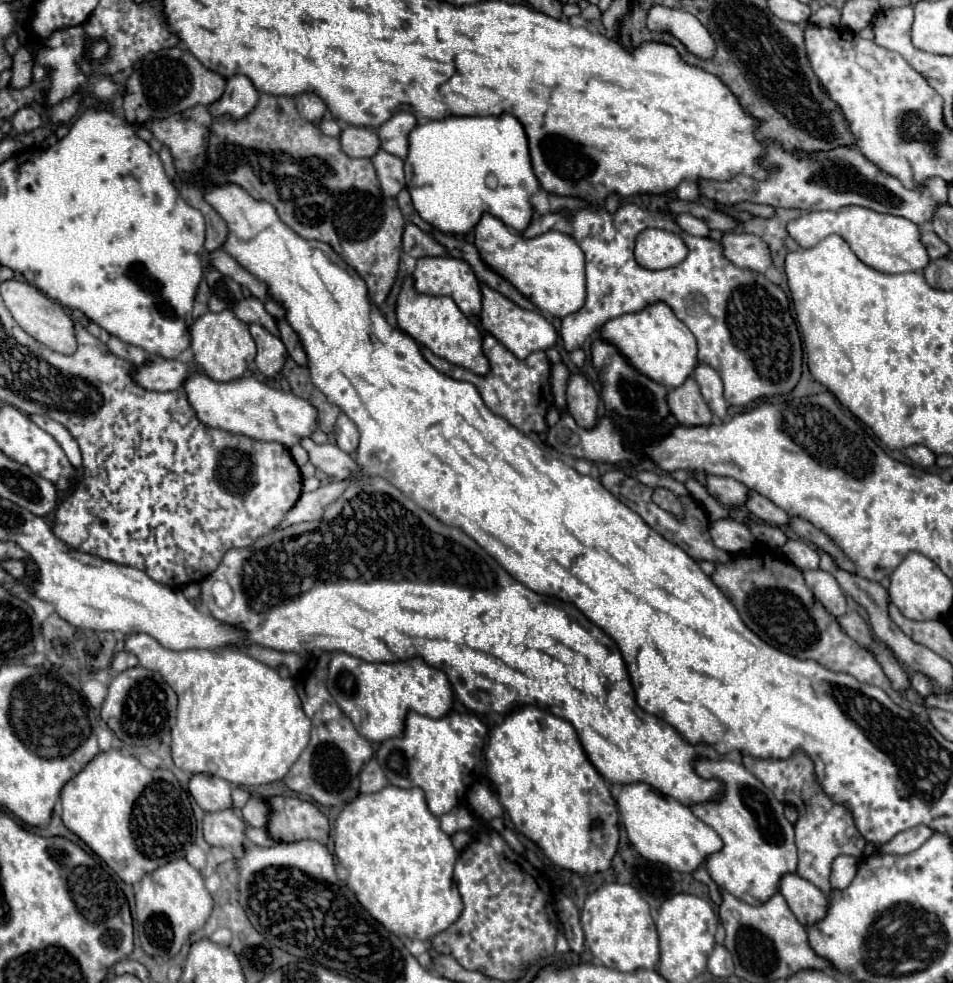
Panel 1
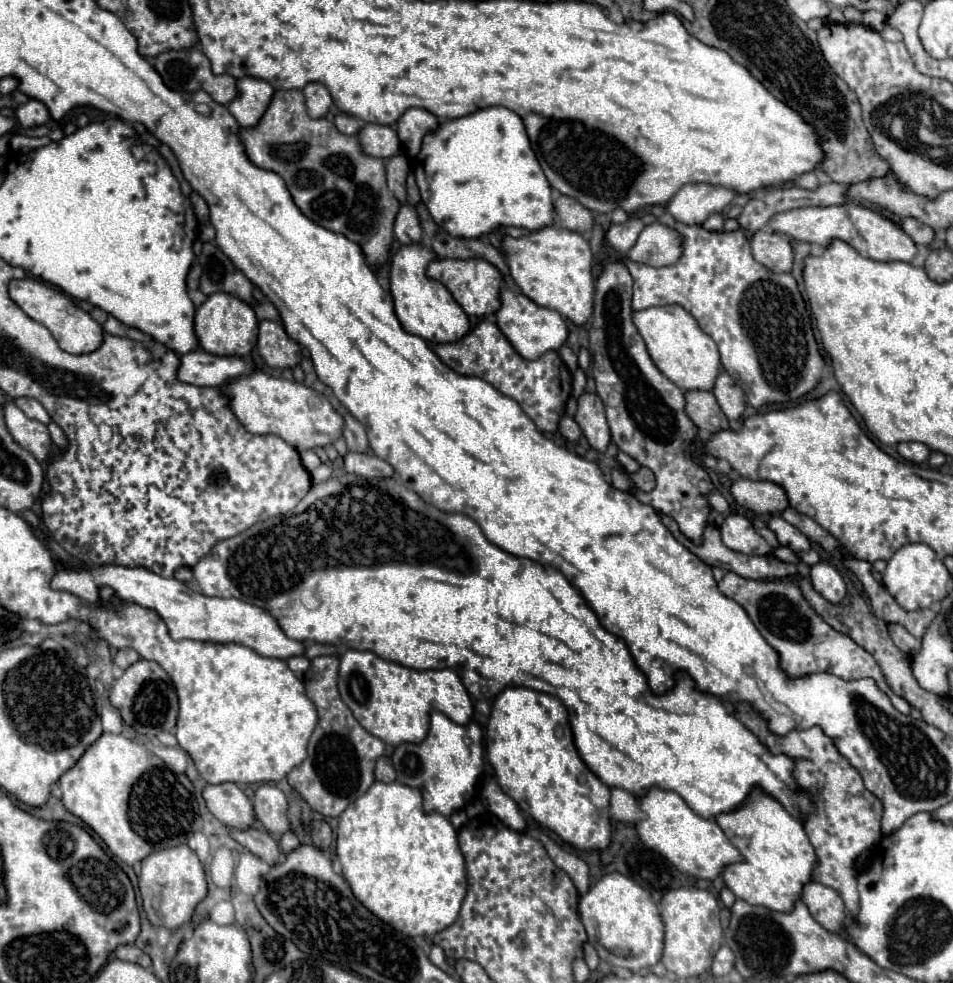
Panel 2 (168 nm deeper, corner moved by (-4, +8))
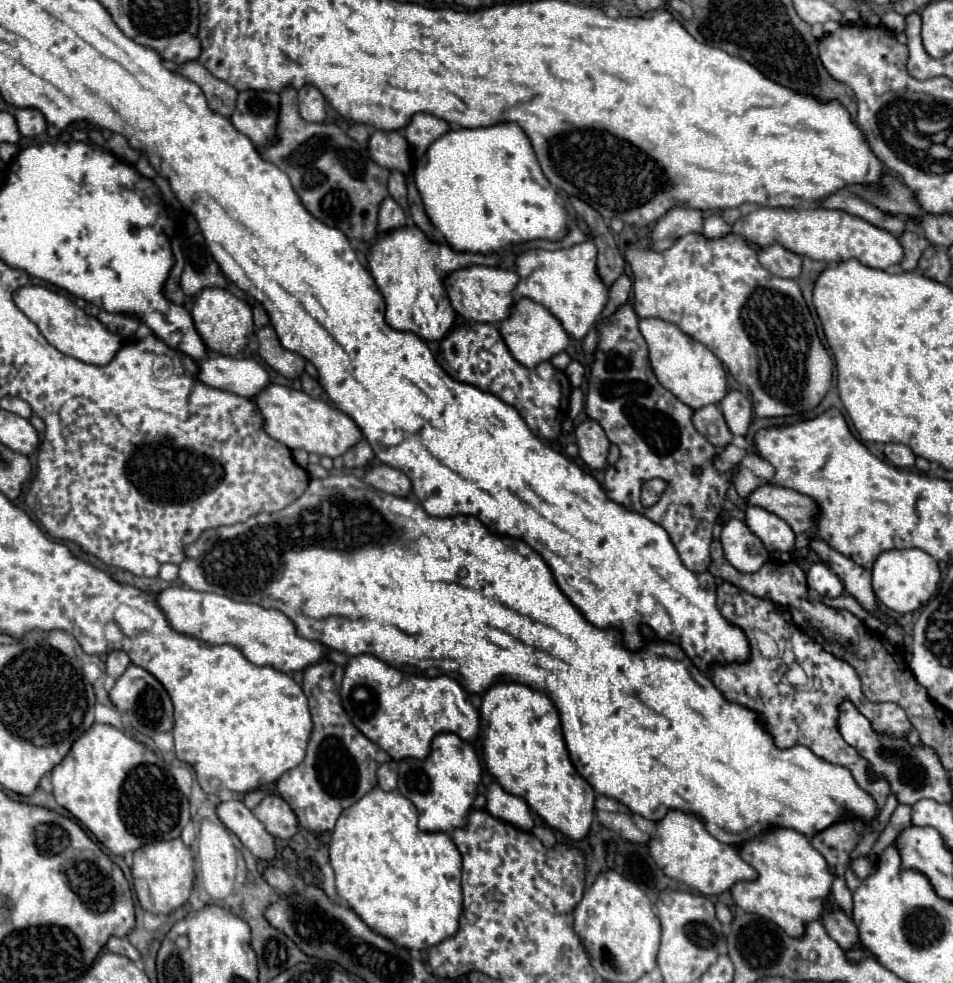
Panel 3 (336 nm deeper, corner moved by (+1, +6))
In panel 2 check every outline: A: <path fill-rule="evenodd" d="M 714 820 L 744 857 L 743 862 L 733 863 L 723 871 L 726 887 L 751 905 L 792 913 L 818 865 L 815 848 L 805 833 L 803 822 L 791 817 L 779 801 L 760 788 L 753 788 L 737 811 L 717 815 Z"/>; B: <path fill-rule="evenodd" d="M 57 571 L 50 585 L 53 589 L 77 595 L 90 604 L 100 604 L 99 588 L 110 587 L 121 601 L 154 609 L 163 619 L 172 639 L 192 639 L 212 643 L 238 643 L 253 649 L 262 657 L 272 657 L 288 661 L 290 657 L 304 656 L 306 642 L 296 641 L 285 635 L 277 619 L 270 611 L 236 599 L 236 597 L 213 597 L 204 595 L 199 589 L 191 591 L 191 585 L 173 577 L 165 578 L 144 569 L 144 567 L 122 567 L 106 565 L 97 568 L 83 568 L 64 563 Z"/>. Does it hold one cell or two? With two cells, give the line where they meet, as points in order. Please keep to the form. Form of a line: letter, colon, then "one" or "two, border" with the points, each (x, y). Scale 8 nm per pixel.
A: one
B: one

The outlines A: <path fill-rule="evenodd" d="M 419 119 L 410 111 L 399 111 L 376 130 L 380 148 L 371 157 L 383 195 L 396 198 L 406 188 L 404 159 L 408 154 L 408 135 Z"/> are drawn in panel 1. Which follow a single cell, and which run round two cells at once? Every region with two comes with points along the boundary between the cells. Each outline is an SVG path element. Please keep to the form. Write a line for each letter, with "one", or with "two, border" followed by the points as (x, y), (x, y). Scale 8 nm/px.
A: two, border (379, 148), (391, 153), (403, 159)

